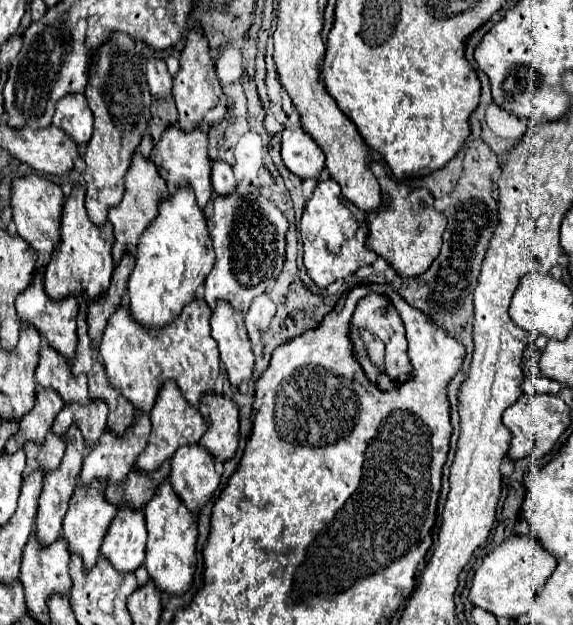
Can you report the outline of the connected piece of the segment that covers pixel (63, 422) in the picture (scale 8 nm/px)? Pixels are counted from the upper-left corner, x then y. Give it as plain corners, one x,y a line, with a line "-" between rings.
91,399
87,405
65,403
65,409
61,409
57,413
53,429
55,429
55,433
65,435
71,423
79,425
87,445
91,447
107,427
107,405
105,405
105,401
99,401
99,399
93,401

